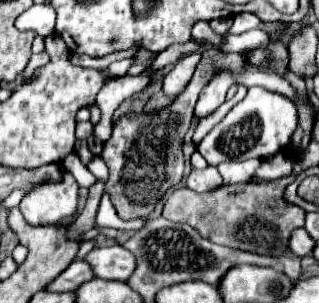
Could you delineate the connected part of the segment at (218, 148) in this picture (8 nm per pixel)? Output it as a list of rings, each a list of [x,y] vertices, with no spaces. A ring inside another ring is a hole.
[[[249,88],[247,96],[235,104],[227,116],[199,142],[197,150],[209,162],[209,166],[217,166],[225,160],[231,160],[233,156],[265,160],[291,148],[291,134],[295,128],[297,110],[291,100],[265,88]]]

